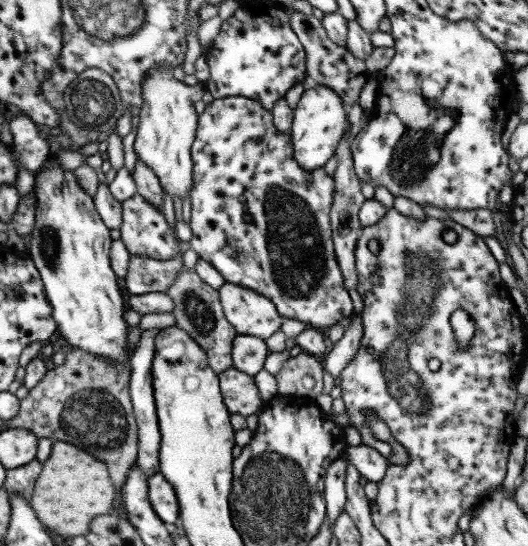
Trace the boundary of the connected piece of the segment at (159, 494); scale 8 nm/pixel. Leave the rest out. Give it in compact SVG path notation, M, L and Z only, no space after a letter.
M161 472L147 479L147 484L149 501L159 519L168 526L178 523L180 505L173 486L161 475Z

